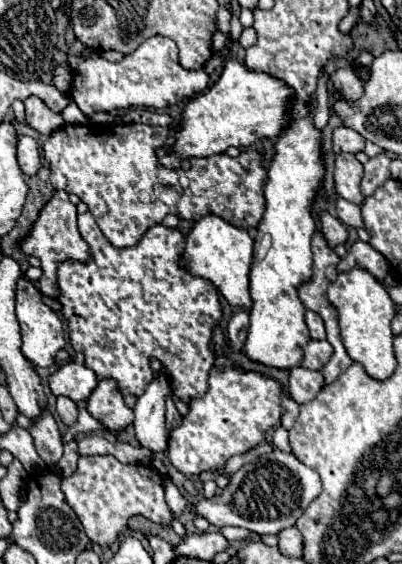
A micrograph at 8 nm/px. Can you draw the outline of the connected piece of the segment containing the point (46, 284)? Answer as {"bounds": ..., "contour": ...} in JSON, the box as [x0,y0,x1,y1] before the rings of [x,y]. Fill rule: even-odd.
{"bounds":[22,190,92,298],"contour":[[[58,190],[48,204],[40,210],[40,216],[28,236],[28,240],[22,244],[22,250],[30,256],[40,258],[42,262],[42,278],[38,280],[40,292],[44,296],[54,298],[54,294],[58,294],[56,290],[56,268],[66,262],[66,260],[74,260],[74,262],[88,262],[92,258],[88,244],[84,242],[84,238],[78,232],[78,222],[76,222],[76,206],[68,200],[68,194]]]}

